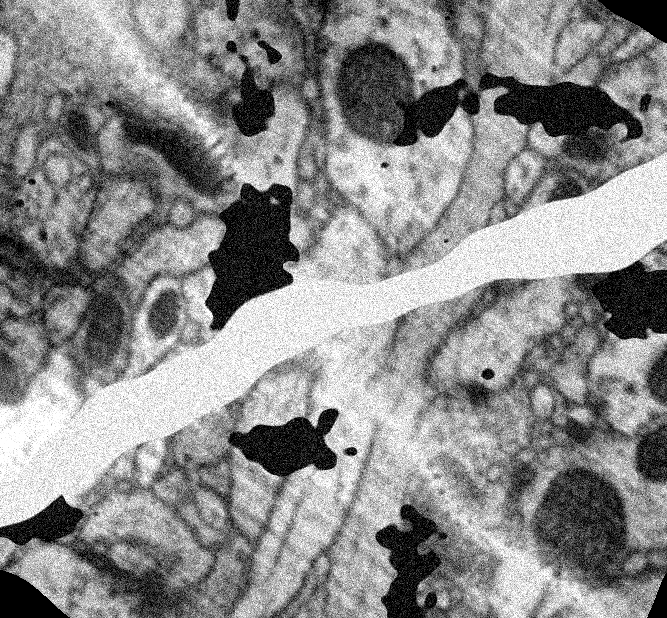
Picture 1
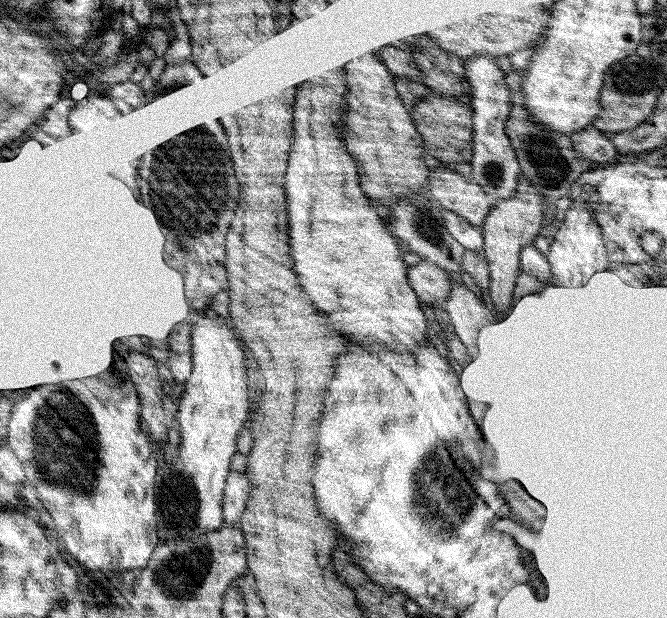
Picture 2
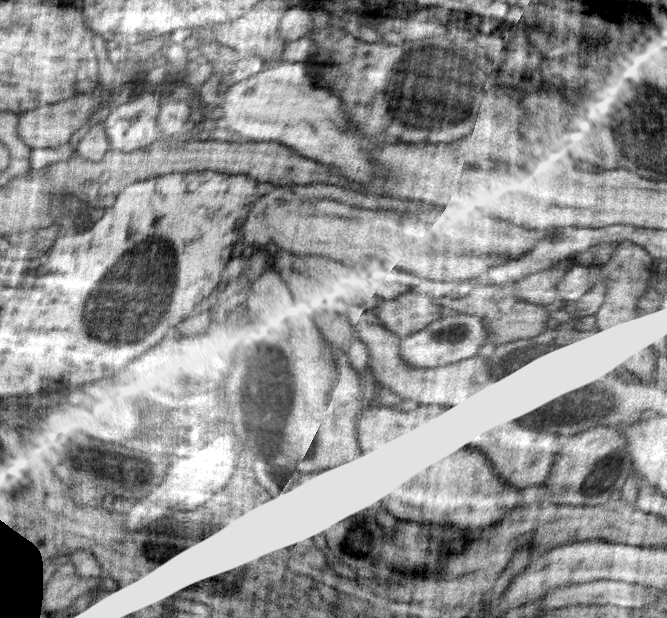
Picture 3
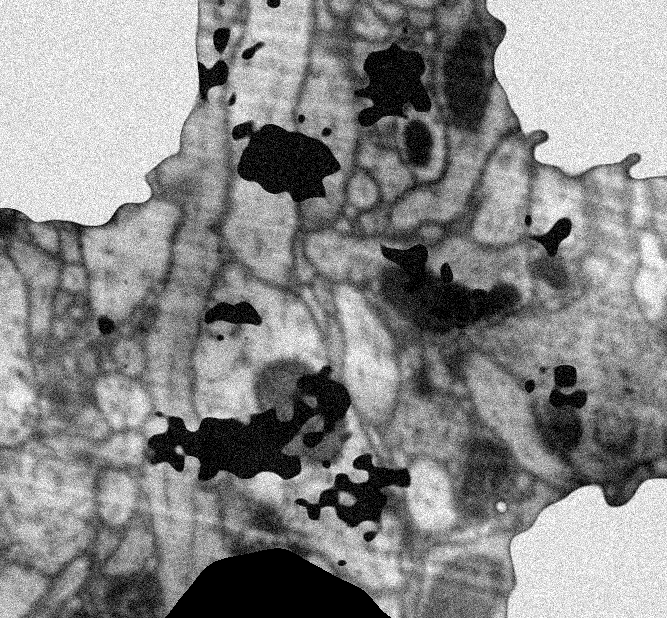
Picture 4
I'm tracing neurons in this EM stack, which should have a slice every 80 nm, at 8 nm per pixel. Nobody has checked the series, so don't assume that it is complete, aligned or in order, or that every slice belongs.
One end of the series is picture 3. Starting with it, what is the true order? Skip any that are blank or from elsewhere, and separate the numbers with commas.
3, 4, 1, 2

